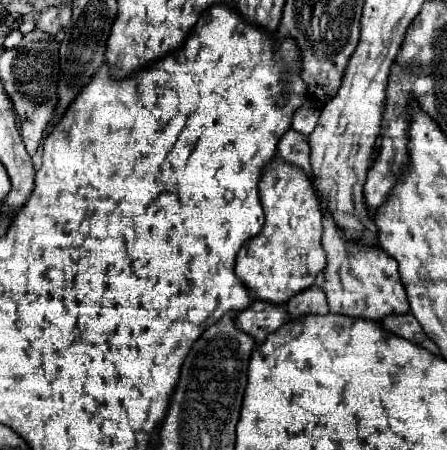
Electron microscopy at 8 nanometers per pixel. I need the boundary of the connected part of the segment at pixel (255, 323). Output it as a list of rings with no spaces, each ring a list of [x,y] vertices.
[[[254,300],[246,310],[234,316],[234,324],[244,334],[252,336],[256,344],[262,344],[268,334],[278,330],[286,322],[286,310],[282,306],[270,306],[270,302]]]

